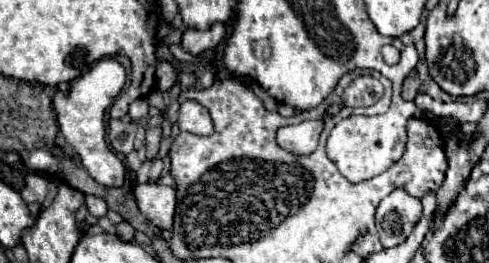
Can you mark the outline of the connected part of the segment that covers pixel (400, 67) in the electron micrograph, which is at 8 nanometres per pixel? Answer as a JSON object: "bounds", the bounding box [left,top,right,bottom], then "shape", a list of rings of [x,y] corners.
{"bounds":[326,37,418,183],"shape":[[[382,37],[382,45],[386,45],[386,43],[394,45],[402,53],[402,61],[392,67],[394,93],[392,93],[392,105],[390,105],[390,109],[384,115],[351,115],[345,118],[344,121],[340,121],[332,129],[332,137],[328,137],[328,143],[326,143],[326,153],[328,153],[330,161],[338,167],[338,171],[350,183],[360,183],[360,181],[372,179],[372,177],[380,175],[382,171],[386,171],[392,163],[396,163],[402,157],[404,145],[406,145],[406,121],[418,113],[418,109],[416,109],[414,103],[408,103],[408,101],[404,101],[400,97],[402,81],[416,67],[418,53],[416,53],[414,45],[404,45],[396,37]]]}

